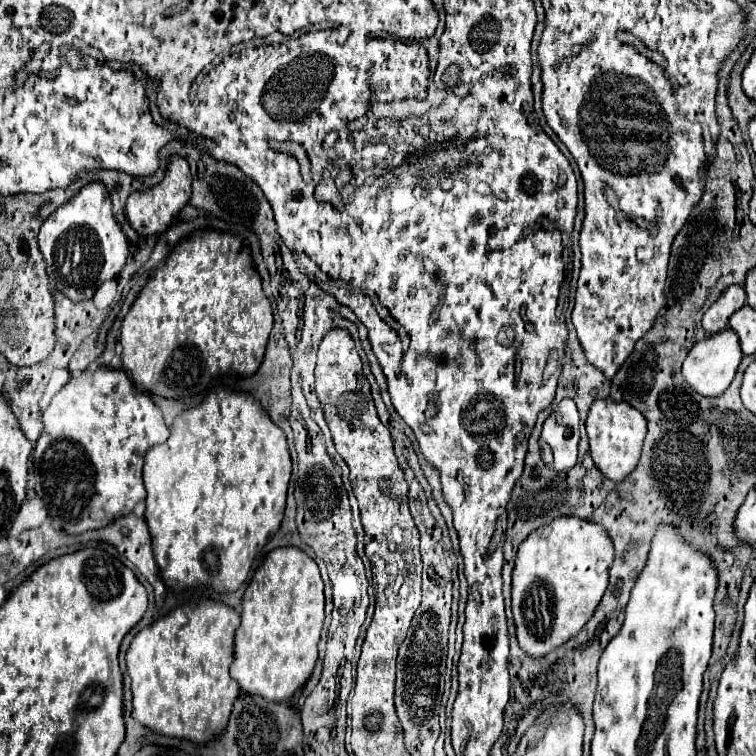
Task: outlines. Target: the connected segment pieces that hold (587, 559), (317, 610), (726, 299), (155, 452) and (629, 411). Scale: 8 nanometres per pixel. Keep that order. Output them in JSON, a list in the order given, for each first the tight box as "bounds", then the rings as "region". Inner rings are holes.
[{"bounds":[511,517,613,659],"region":[[[559,517],[535,529],[517,549],[511,581],[511,609],[519,647],[533,659],[577,635],[595,613],[609,583],[613,545],[605,529],[579,517]]]},{"bounds":[231,547,323,701],"region":[[[281,547],[273,549],[263,565],[255,571],[251,583],[243,595],[243,611],[241,611],[241,625],[235,635],[235,661],[231,665],[231,677],[239,683],[245,693],[261,695],[267,701],[285,701],[289,699],[299,687],[307,683],[315,669],[317,661],[317,645],[321,639],[323,627],[323,581],[317,563],[297,547]]]},{"bounds":[703,285,745,335],"region":[[[731,285],[703,315],[703,329],[707,335],[723,331],[729,323],[729,317],[745,305],[745,289],[741,285]]]},{"bounds":[143,387,291,593],"region":[[[217,387],[197,407],[183,411],[171,427],[171,437],[163,445],[157,445],[155,449],[151,449],[147,453],[145,467],[143,467],[143,481],[145,481],[145,489],[147,489],[145,521],[149,525],[149,533],[153,539],[153,555],[159,565],[159,573],[161,573],[165,585],[171,587],[175,593],[181,593],[189,587],[207,587],[207,589],[213,589],[219,593],[237,591],[239,585],[247,579],[249,569],[255,561],[255,555],[265,547],[269,537],[279,531],[279,525],[283,519],[283,509],[285,509],[289,477],[291,477],[291,457],[289,457],[285,433],[271,421],[271,417],[263,411],[263,407],[251,395],[231,391],[225,387]]]},{"bounds":[585,399,647,483],"region":[[[597,399],[591,405],[585,427],[589,433],[589,447],[591,447],[589,451],[591,451],[595,465],[599,467],[599,471],[615,483],[623,481],[635,469],[635,465],[639,461],[643,439],[647,433],[645,417],[635,407],[631,407],[623,401],[617,403],[613,399]]]}]

